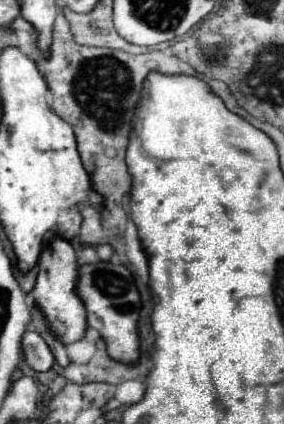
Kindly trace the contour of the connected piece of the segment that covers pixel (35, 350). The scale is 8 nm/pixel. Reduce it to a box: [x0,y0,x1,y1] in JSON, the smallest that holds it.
[22,330,54,372]

